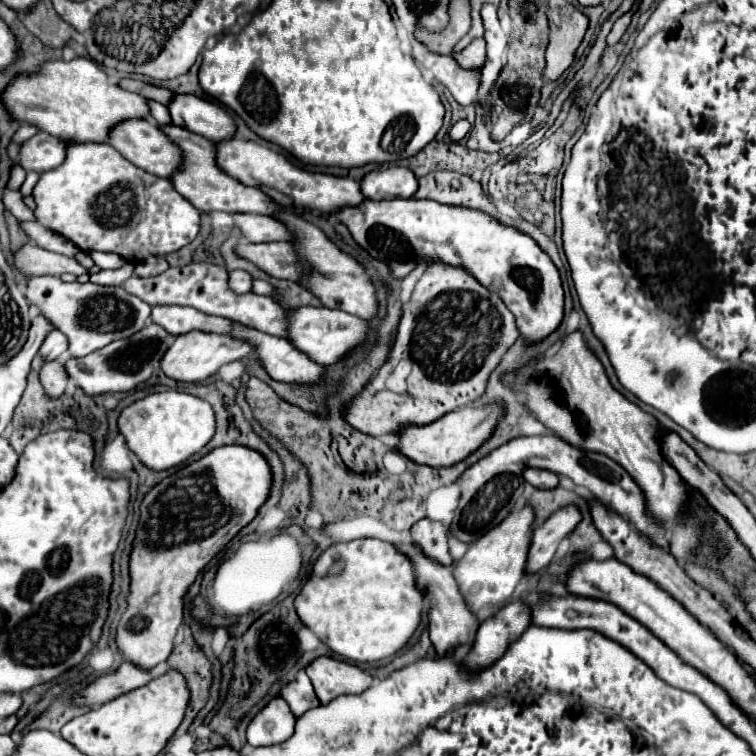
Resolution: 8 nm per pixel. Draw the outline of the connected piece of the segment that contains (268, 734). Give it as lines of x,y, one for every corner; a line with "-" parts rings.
274,698
266,708
262,708
248,726
250,746
274,746
286,742
294,734
294,714
282,698

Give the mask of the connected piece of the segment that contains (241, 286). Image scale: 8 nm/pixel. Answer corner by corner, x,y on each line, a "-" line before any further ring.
232,270
230,272
230,288
238,294
246,294
252,290
252,276
244,270

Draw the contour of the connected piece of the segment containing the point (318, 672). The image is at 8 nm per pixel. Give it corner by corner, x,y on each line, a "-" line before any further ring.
330,656
316,658
306,668
306,674
312,680
320,704
328,704
342,694
362,694
374,682
374,678
360,666

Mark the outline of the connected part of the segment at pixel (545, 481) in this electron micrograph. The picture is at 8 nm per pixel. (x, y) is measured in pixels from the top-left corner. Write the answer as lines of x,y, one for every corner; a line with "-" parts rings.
536,468
526,470
524,476
526,476
526,480
528,480
532,486
536,486
536,488
540,488
540,490
552,490
552,488
558,486
558,480
560,480
558,474
546,472
546,470
536,470

